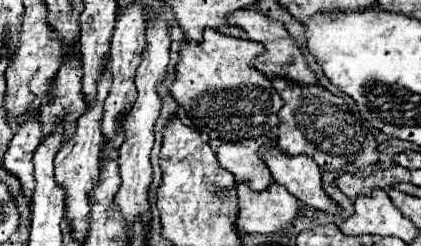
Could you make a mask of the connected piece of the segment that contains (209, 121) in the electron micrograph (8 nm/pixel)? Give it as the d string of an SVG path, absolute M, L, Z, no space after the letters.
M207 29L205 39L201 43L187 41L181 45L179 61L175 65L175 81L169 85L169 93L183 107L185 115L193 121L193 127L197 131L205 133L211 139L219 139L219 141L243 141L243 139L253 139L253 137L275 133L279 125L277 113L283 107L283 101L273 89L271 81L249 65L261 53L263 53L263 45L255 41L215 33L213 29Z

